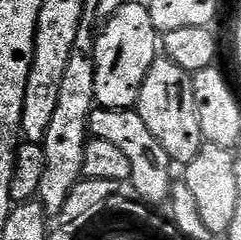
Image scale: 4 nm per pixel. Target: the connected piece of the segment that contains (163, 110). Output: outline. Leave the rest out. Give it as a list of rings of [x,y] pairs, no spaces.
[[[160,56],[153,63],[149,75],[145,75],[145,83],[139,92],[137,112],[141,115],[141,119],[145,119],[145,127],[153,131],[157,143],[165,147],[172,162],[179,164],[180,161],[180,166],[185,167],[203,148],[205,142],[197,115],[192,74],[177,67],[177,63],[173,63],[170,57]]]

